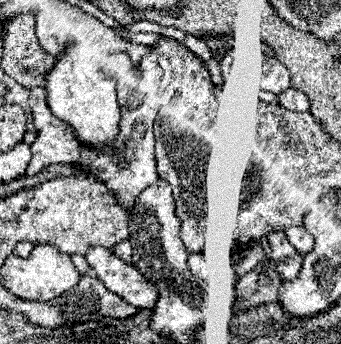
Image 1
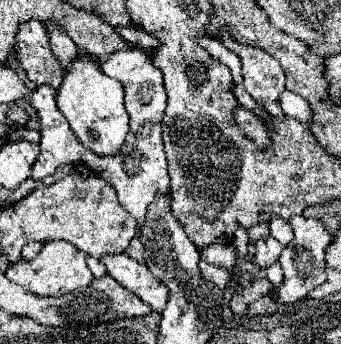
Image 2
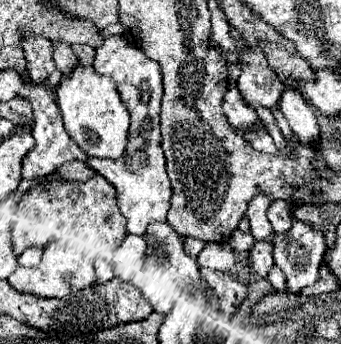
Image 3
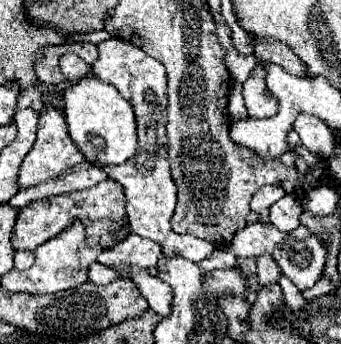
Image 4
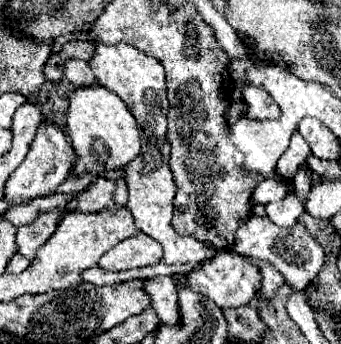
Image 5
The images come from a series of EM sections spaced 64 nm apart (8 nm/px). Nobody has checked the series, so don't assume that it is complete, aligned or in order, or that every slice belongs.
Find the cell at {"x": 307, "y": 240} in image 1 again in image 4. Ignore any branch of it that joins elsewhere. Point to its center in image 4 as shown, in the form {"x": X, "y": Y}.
{"x": 285, "y": 215}

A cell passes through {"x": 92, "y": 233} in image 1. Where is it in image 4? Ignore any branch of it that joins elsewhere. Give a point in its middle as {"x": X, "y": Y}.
{"x": 41, "y": 221}

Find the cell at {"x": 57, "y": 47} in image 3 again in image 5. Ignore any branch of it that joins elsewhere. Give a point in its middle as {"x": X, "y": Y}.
{"x": 78, "y": 73}

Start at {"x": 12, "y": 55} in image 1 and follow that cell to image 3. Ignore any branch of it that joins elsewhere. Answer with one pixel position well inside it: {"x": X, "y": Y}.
{"x": 38, "y": 50}

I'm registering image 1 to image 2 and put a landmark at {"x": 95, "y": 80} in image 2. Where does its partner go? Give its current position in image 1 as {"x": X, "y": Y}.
{"x": 90, "y": 82}

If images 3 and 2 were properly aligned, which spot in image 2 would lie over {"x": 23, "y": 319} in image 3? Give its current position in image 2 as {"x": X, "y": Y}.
{"x": 19, "y": 317}

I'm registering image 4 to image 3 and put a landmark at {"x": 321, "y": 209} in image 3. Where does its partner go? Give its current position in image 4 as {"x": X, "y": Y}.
{"x": 325, "y": 211}

